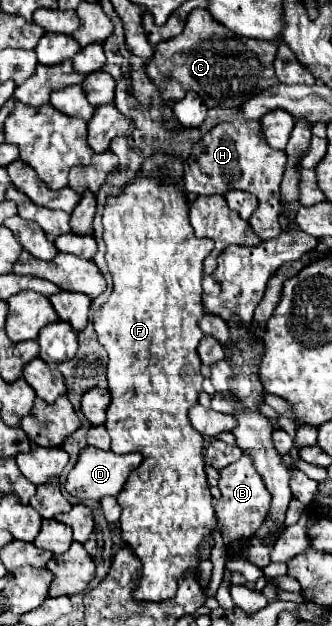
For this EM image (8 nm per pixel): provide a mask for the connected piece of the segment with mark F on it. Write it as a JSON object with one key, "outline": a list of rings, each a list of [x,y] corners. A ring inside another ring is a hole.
{"outline":[[[141,174],[123,188],[119,198],[107,198],[103,208],[103,242],[107,244],[105,260],[115,286],[109,300],[95,312],[93,324],[99,344],[109,354],[107,380],[111,404],[107,406],[105,428],[111,436],[111,450],[116,454],[143,454],[143,462],[131,472],[127,484],[117,494],[117,502],[123,508],[119,518],[121,538],[141,562],[133,600],[147,602],[163,602],[175,596],[177,582],[185,574],[197,570],[201,546],[215,546],[213,530],[217,528],[213,496],[209,494],[203,464],[203,438],[187,420],[187,410],[191,404],[197,404],[197,392],[203,382],[199,370],[201,360],[197,356],[197,344],[203,332],[197,322],[203,316],[203,258],[215,244],[213,240],[193,236],[187,212],[189,204],[183,190],[171,184],[157,184]]]}

